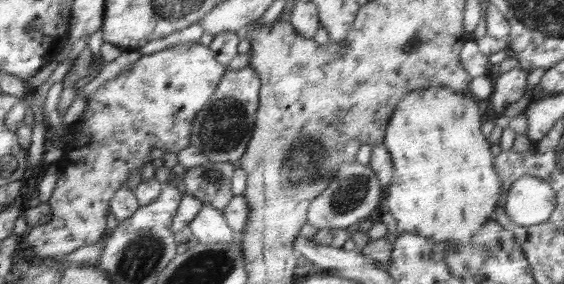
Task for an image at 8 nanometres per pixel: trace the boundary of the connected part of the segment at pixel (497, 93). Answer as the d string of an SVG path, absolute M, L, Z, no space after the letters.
M521 67L502 73L493 86L490 97L491 112L501 115L506 108L519 101L527 90L527 75Z

